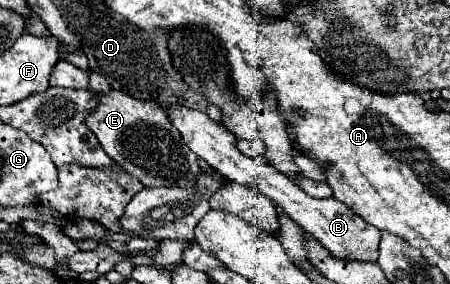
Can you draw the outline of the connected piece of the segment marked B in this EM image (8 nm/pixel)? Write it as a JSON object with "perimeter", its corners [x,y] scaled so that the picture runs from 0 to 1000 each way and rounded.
{"perimeter":[[[384,366],[371,380],[371,408],[380,437],[402,465],[407,500],[429,528],[442,556],[451,556],[469,592],[487,599],[500,627],[527,648],[567,648],[584,683],[593,683],[607,718],[624,725],[682,824],[691,824],[704,852],[713,852],[736,901],[753,915],[798,915],[798,923],[838,923],[842,901],[842,845],[847,817],[816,789],[802,761],[793,761],[776,725],[758,718],[744,697],[704,704],[682,690],[664,655],[656,655],[638,620],[611,606],[584,556],[553,556],[522,521],[527,486],[487,430],[469,423],[456,394]]]}

